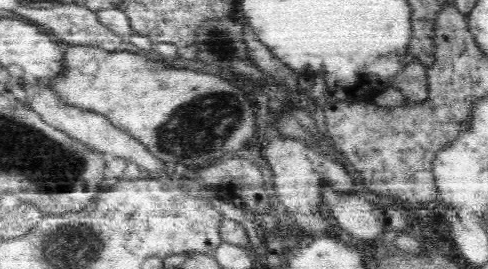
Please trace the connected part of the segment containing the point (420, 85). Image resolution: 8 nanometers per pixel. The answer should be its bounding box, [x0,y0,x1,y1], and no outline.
[389,61,427,103]

